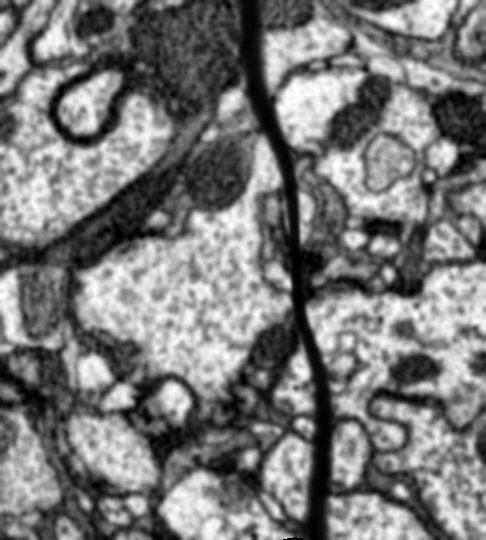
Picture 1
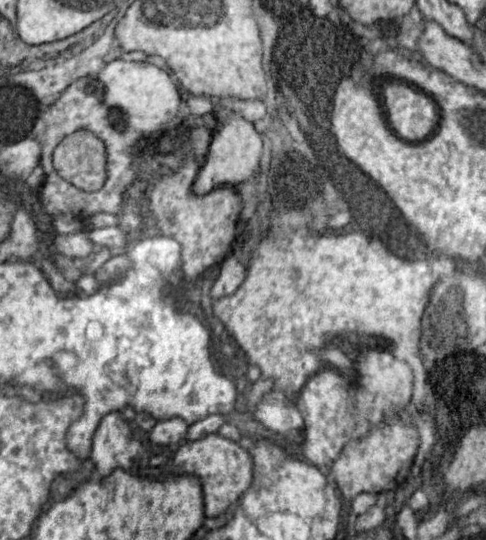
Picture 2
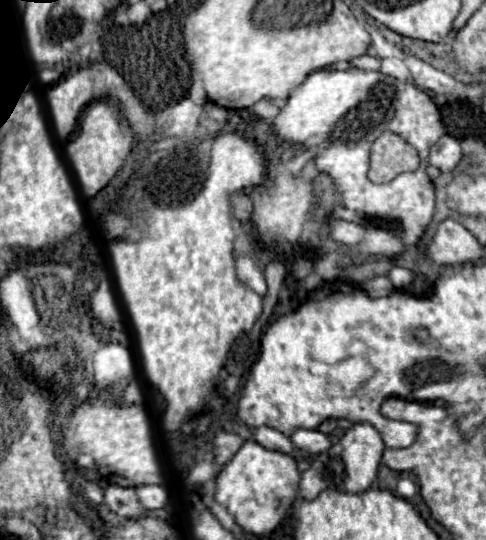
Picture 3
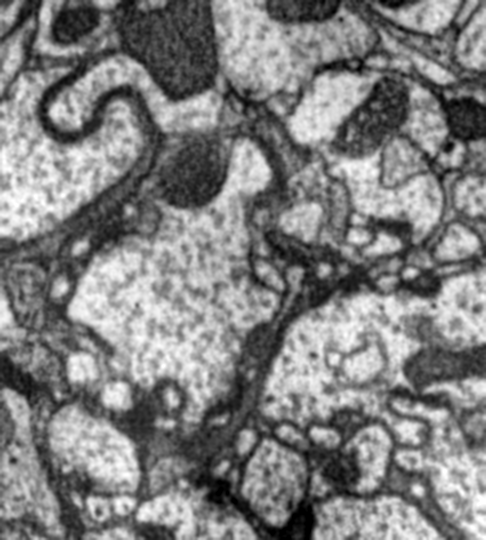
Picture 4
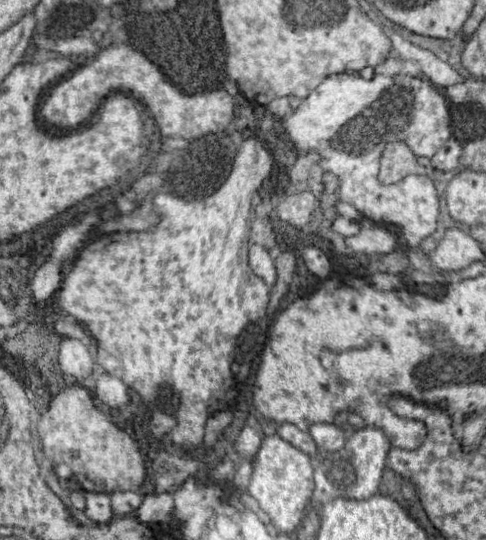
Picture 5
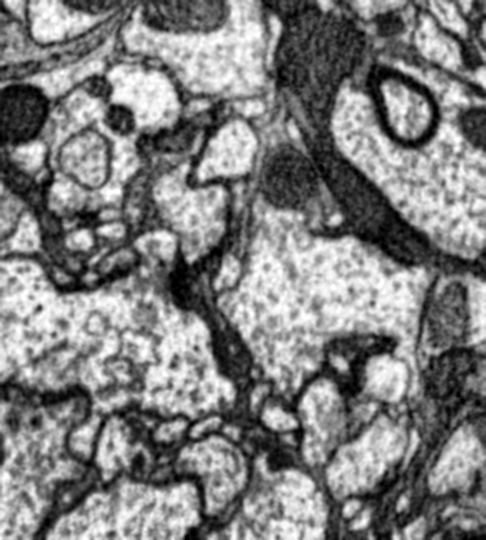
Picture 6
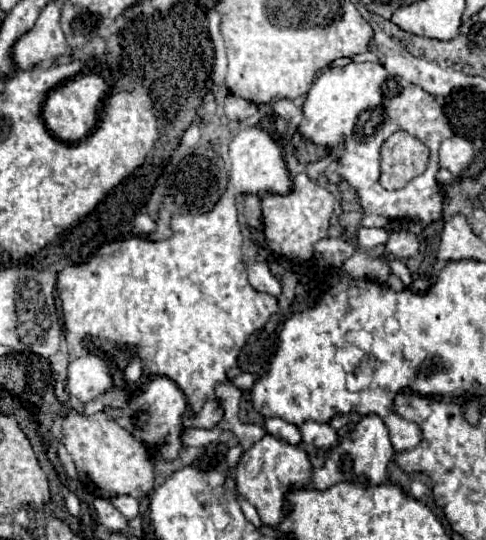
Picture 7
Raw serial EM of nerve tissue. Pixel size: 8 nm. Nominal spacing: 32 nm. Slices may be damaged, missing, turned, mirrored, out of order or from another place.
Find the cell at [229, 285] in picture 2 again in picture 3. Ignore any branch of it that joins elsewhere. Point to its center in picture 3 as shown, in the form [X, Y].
[246, 270]

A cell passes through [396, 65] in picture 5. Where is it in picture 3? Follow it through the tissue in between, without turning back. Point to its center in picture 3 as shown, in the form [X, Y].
[365, 62]

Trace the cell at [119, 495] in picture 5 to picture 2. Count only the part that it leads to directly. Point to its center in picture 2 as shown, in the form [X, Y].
[363, 503]

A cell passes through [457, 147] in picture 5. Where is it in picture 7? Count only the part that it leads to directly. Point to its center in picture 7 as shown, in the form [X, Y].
[456, 154]

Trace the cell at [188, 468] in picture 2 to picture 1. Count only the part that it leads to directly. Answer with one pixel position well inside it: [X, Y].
[297, 473]

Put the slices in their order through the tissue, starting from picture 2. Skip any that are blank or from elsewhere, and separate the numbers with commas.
2, 6, 7, 1, 3, 4, 5

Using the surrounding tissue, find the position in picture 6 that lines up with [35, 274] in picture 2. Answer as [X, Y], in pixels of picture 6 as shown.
[37, 269]

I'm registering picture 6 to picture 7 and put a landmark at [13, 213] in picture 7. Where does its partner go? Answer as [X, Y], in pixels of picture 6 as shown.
[472, 213]

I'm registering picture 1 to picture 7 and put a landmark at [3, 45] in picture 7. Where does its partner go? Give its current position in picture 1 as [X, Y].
[14, 44]

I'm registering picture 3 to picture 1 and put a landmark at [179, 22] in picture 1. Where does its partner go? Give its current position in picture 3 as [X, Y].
[141, 38]

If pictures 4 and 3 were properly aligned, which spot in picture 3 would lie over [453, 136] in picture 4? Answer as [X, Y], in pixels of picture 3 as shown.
[445, 136]

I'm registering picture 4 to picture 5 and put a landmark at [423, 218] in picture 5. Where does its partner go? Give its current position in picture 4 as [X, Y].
[428, 216]

